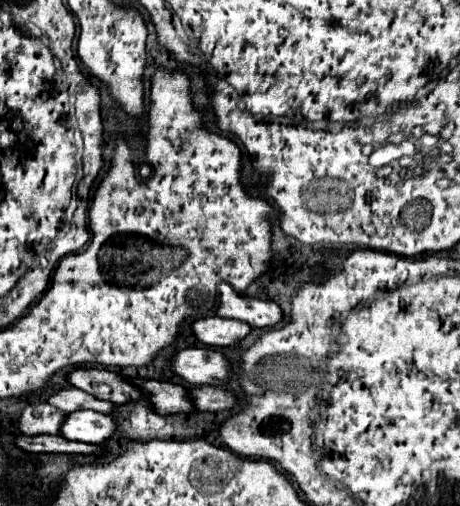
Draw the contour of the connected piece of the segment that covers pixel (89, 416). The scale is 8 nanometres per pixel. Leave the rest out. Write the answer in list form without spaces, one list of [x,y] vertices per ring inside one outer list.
[[[78,410],[66,418],[60,434],[76,442],[104,444],[116,434],[116,430],[118,430],[118,422],[112,416],[94,410]]]

